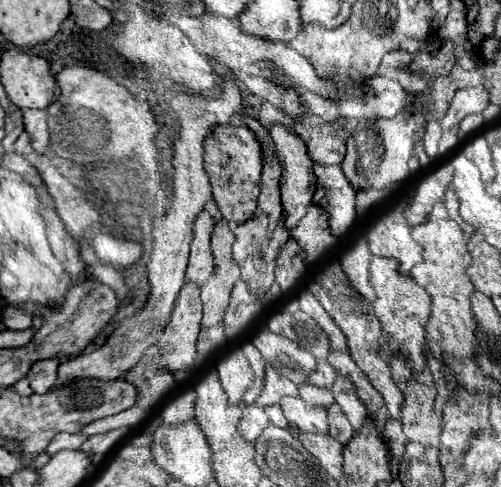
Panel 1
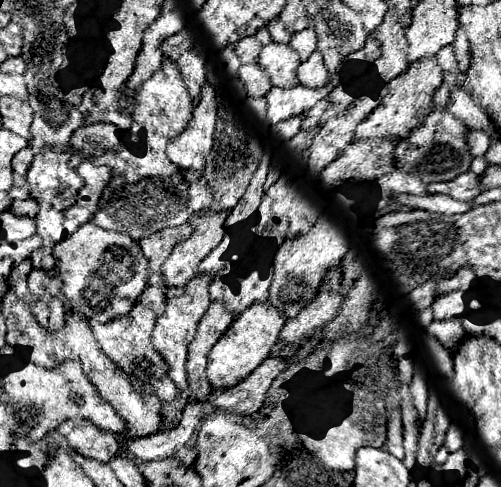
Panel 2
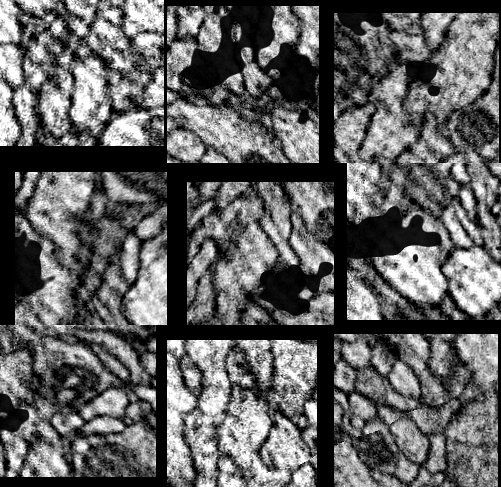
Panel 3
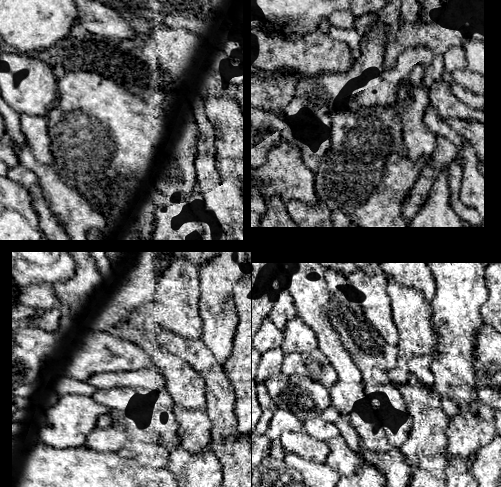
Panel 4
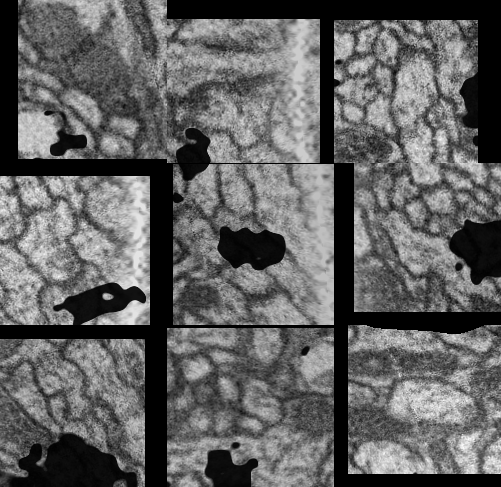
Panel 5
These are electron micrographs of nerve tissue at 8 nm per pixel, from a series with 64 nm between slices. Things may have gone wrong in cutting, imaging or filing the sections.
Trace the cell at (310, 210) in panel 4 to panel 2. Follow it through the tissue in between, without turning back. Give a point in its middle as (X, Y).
(200, 197)

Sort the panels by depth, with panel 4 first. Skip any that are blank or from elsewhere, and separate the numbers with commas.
4, 1, 5, 2, 3

